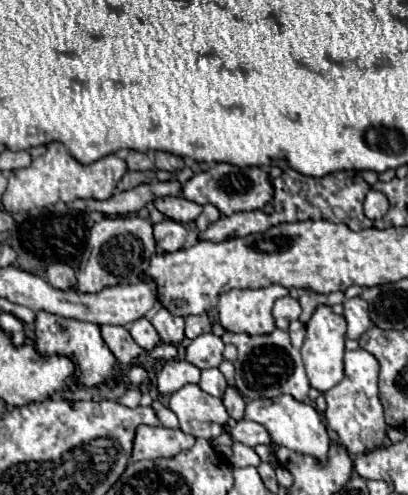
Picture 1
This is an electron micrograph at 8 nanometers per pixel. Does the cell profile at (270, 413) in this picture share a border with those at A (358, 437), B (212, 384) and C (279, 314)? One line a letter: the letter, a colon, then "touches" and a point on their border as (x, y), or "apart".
A: touches (326, 425)
B: apart
C: apart

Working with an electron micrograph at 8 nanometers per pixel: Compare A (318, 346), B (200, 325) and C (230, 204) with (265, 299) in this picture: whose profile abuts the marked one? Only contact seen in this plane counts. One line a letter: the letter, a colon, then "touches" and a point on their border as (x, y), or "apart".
A: apart
B: touches (217, 313)
C: apart

